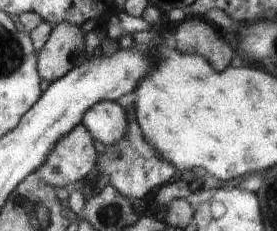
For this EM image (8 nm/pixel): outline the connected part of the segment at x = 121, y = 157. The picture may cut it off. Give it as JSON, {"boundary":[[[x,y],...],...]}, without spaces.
{"boundary":[[[134,106],[127,107],[126,111],[128,113],[128,131],[124,133],[124,139],[120,139],[114,145],[107,145],[104,153],[98,153],[96,168],[102,173],[108,174],[110,185],[116,191],[120,191],[120,195],[124,195],[130,202],[134,202],[136,199],[142,199],[148,195],[152,189],[166,185],[172,179],[172,175],[176,173],[176,169],[172,167],[172,163],[168,163],[168,159],[161,158],[148,141],[144,141],[144,134],[134,115]]]}

